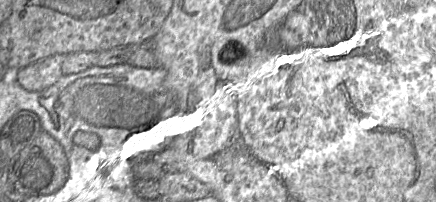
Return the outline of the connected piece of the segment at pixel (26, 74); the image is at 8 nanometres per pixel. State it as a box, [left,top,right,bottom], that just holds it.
[16,55,65,92]

